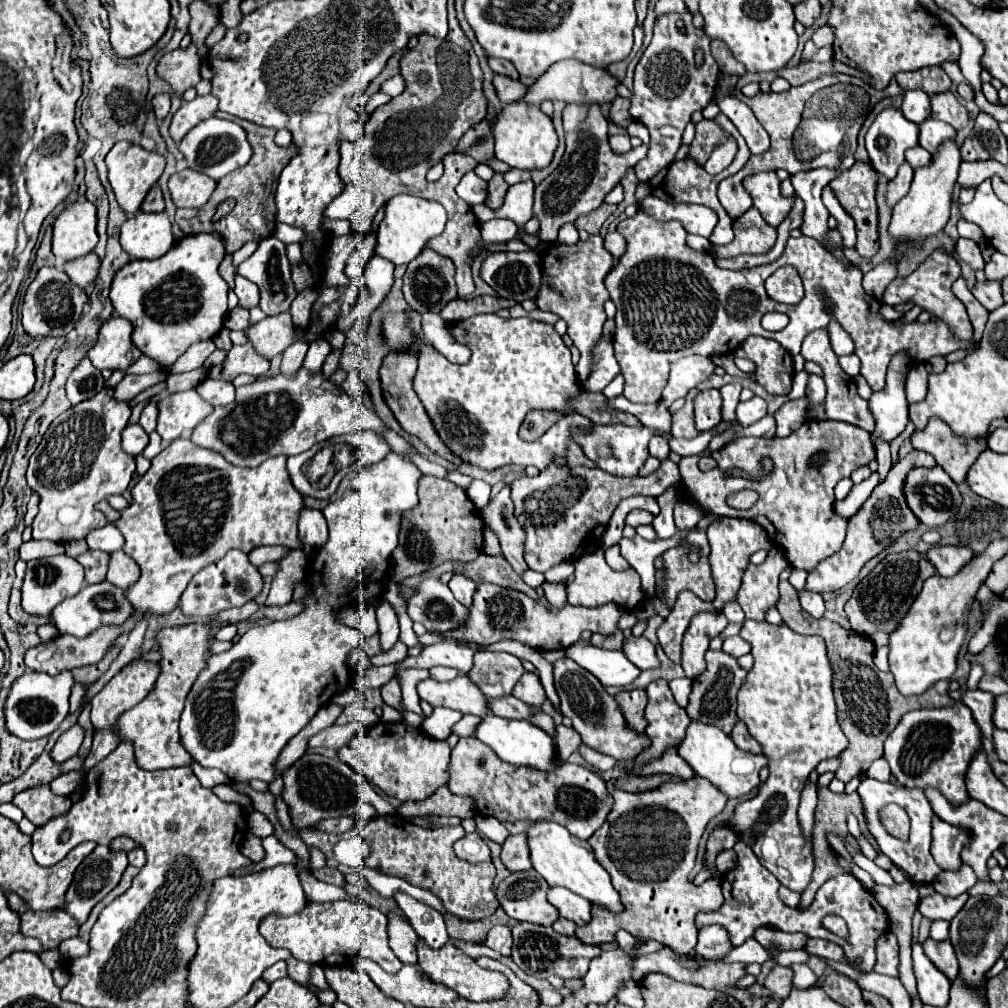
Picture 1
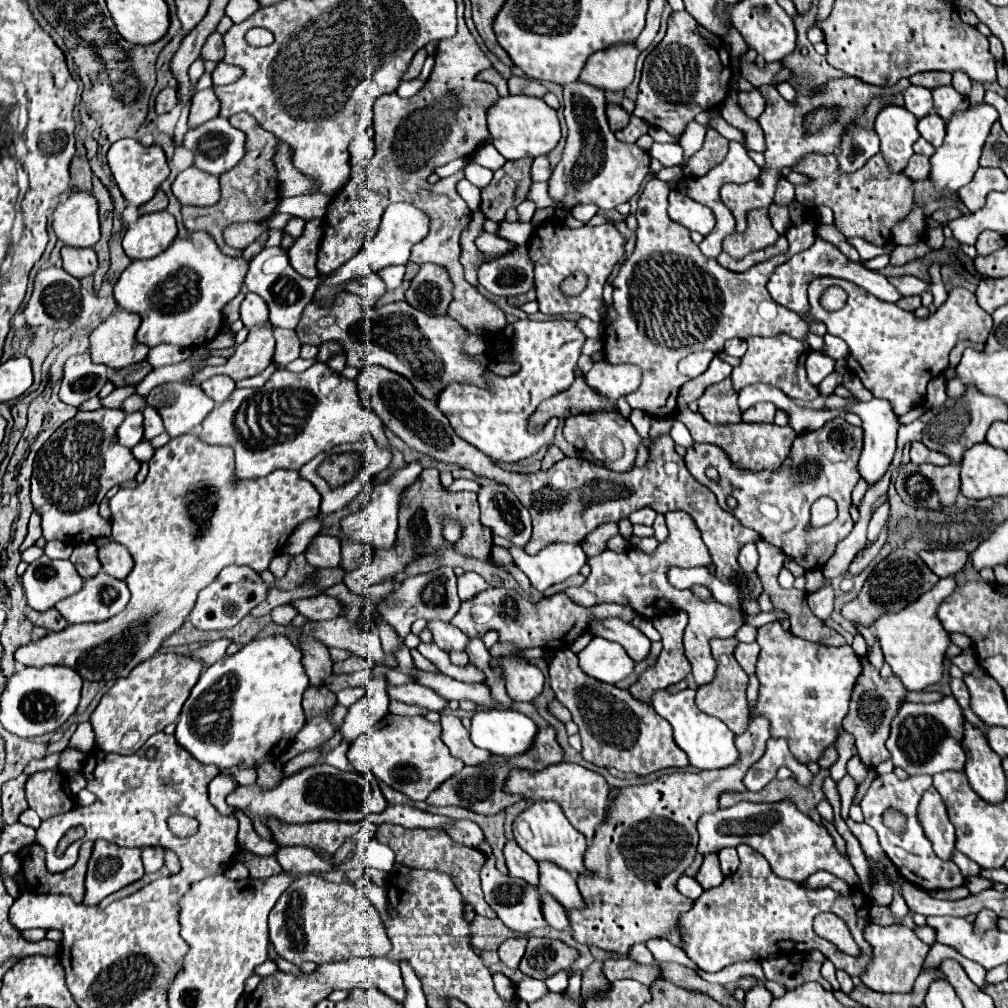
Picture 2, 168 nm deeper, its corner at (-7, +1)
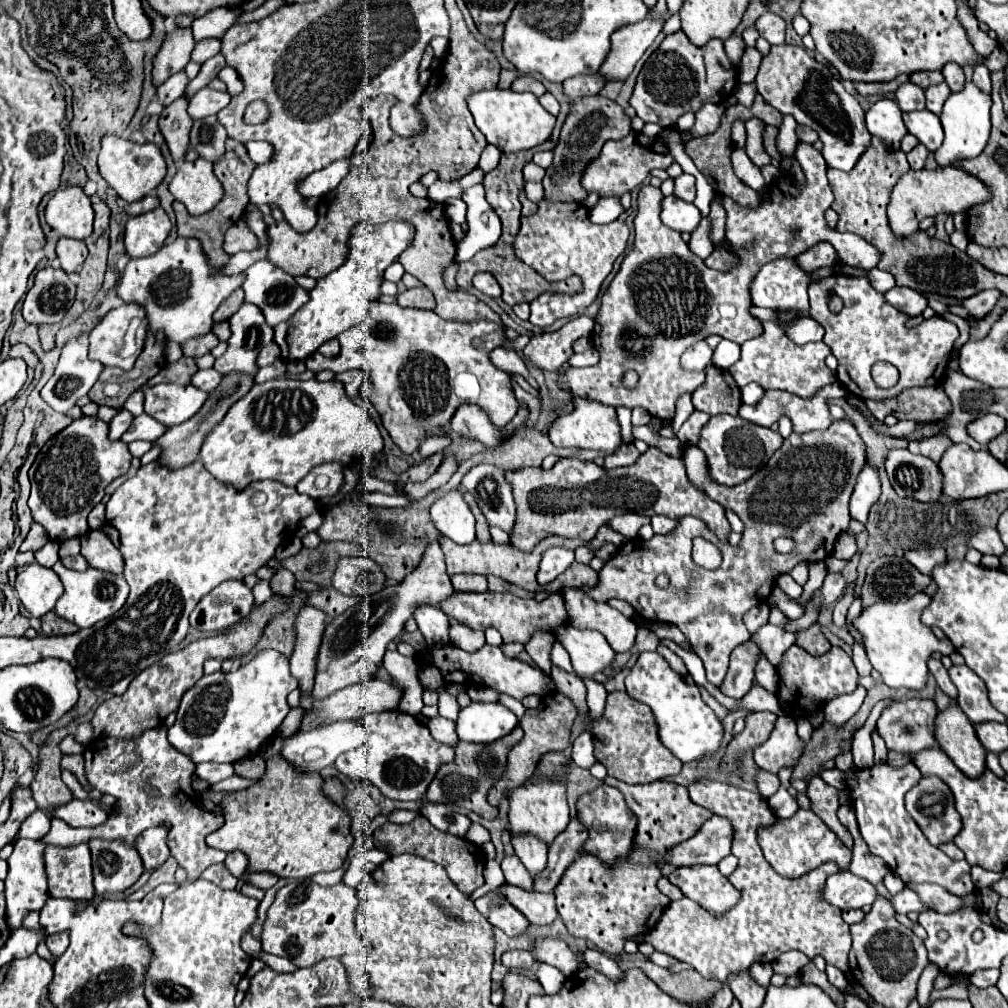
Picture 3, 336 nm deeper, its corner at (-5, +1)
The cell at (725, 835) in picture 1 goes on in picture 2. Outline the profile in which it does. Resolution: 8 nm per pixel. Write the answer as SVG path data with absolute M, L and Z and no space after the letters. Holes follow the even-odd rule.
M712 854L712 856L704 856L704 862L700 866L700 870L696 872L694 880L704 888L704 890L712 890L712 888L718 888L724 880L724 874L720 870L720 864L718 864L718 854Z

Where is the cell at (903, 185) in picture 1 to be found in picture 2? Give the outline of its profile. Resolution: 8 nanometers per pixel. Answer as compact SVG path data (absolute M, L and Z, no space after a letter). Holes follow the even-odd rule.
M914 154L904 170L912 180L924 180L930 174L930 158L926 158L924 154Z

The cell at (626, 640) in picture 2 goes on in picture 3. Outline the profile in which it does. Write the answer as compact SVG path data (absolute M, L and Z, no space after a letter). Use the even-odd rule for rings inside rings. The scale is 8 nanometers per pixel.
M564 588L570 626L578 630L596 630L606 636L616 652L628 652L634 646L638 626L604 602L594 602L578 588Z

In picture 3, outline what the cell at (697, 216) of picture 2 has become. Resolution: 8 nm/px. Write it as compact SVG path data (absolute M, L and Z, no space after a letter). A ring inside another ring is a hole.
M672 194L664 198L660 218L666 226L670 226L676 232L692 232L700 224L702 214L694 204L684 202Z

